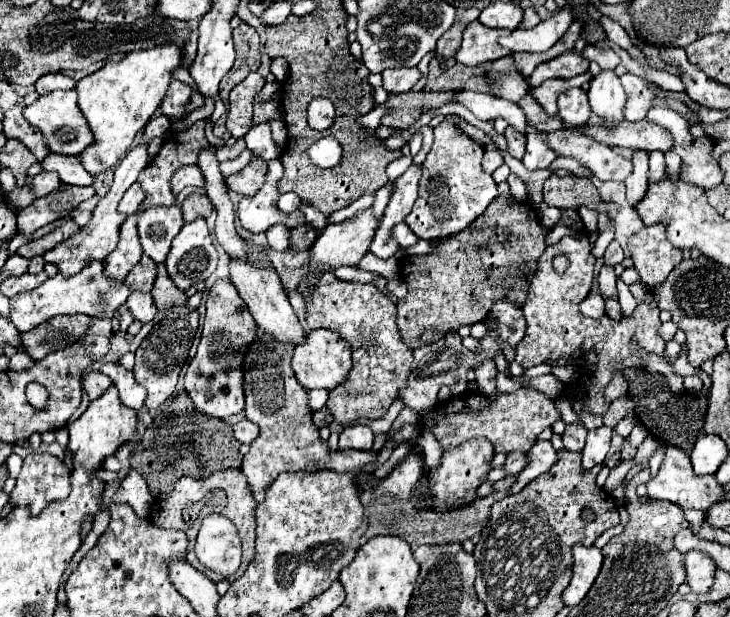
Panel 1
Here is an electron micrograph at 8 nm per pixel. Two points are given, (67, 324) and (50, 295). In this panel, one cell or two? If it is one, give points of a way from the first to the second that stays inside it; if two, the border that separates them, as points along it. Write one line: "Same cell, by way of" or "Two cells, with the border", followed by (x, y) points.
Two cells, with the border (21, 334), (31, 331), (34, 327), (58, 315), (84, 314), (93, 318)

